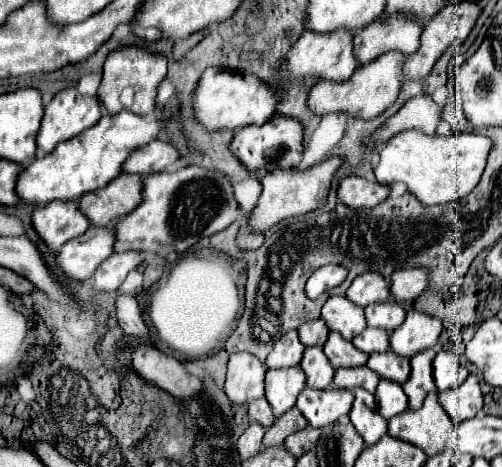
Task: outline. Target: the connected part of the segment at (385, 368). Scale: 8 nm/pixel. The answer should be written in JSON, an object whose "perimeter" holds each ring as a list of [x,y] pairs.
{"perimeter":[[[388,350],[386,354],[370,354],[370,360],[366,366],[370,366],[382,378],[388,378],[400,384],[404,384],[410,376],[410,358],[398,358],[398,354],[392,354],[392,350]]]}

